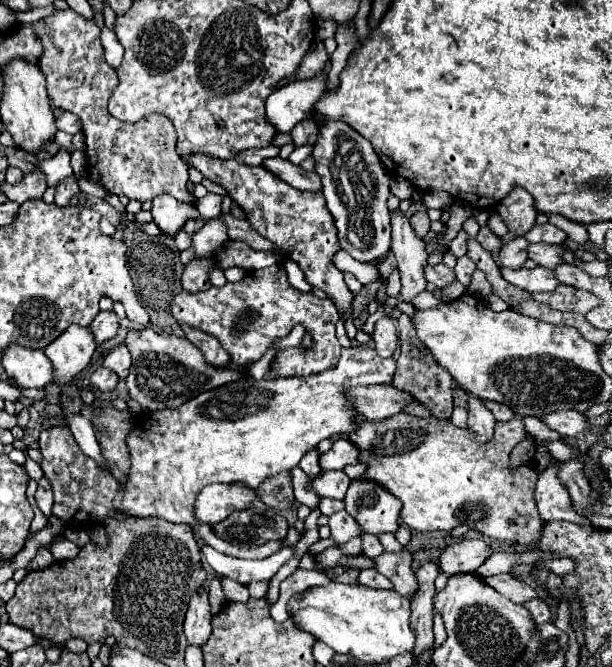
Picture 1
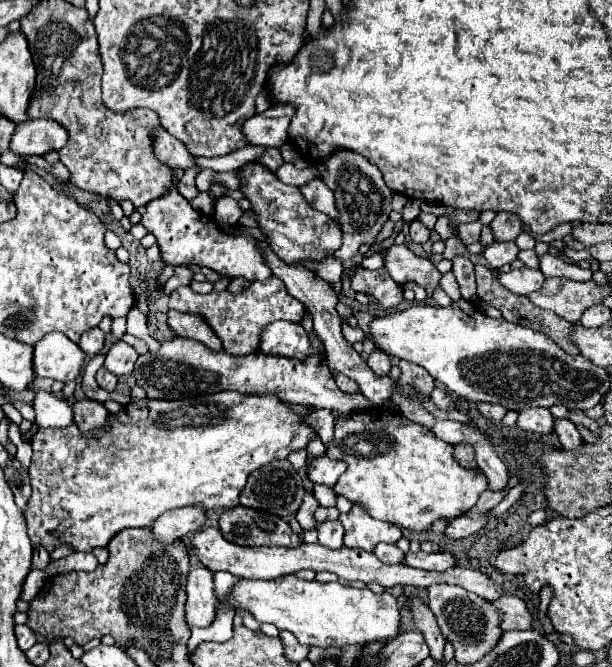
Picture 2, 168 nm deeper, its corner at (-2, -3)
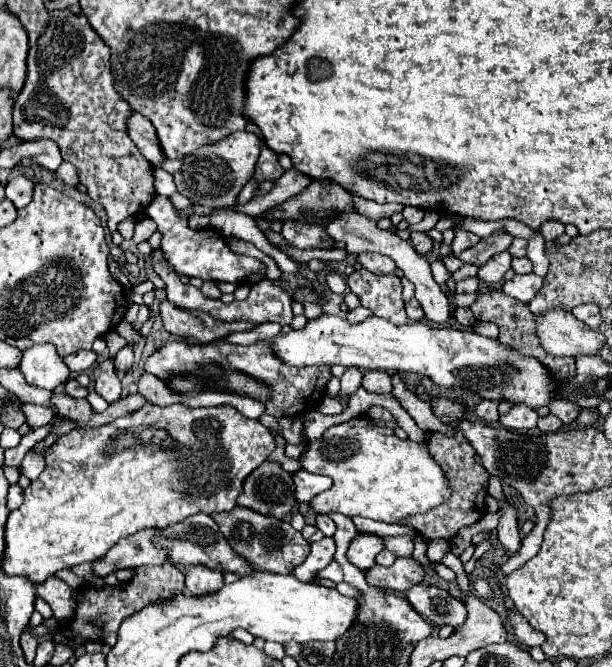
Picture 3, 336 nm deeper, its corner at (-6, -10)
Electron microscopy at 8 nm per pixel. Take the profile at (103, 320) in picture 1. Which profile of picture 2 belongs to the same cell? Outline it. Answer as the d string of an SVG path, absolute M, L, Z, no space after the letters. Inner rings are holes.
M96 327L96 329L88 329L88 333L82 335L78 345L86 355L98 355L104 349L104 341L106 341L106 333L100 327Z

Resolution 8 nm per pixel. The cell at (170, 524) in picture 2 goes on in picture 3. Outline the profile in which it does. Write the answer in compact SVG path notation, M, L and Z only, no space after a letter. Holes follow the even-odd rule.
M146 528L140 530L120 542L116 542L106 556L102 556L100 560L94 560L92 572L94 576L108 576L116 570L122 568L138 568L138 566L146 566L146 564L164 564L166 562L166 552L164 550L156 550L152 544L152 536L160 534L160 530L154 528Z

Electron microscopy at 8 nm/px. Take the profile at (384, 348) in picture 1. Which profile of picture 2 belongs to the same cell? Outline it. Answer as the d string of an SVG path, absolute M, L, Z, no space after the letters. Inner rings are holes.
M374 349L372 351L372 355L368 357L368 365L370 365L370 369L374 371L374 373L378 373L378 375L388 375L388 371L390 371L390 357L386 355L386 353L380 353L380 349Z

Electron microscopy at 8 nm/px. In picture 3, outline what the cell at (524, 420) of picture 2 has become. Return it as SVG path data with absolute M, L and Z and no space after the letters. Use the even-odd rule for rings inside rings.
M514 404L508 414L500 414L498 422L504 426L504 428L512 428L512 430L530 430L530 428L536 428L536 422L538 422L538 414L528 408L526 404Z

